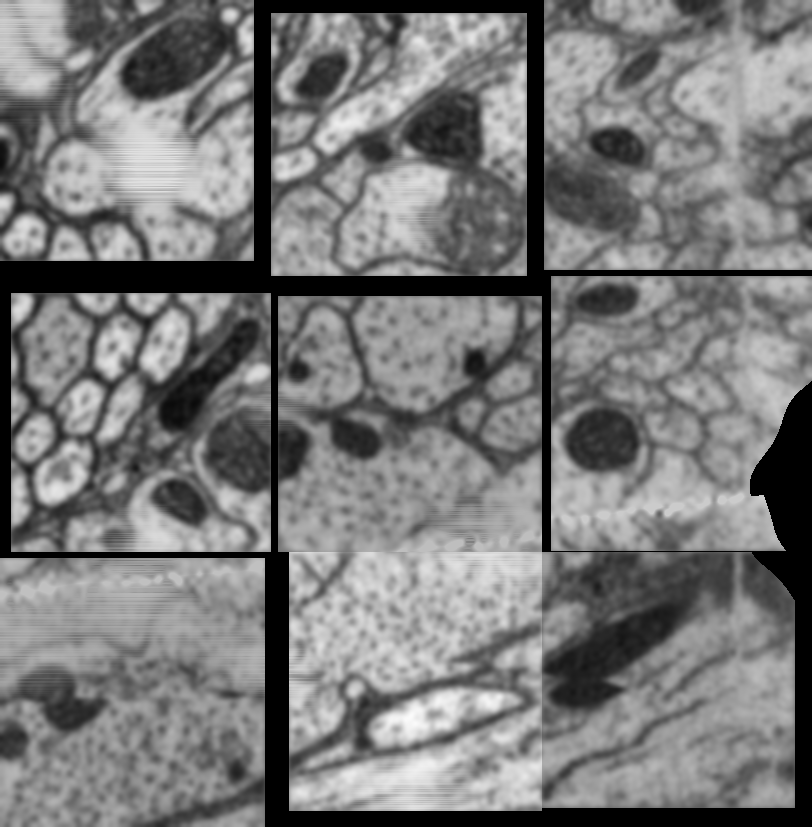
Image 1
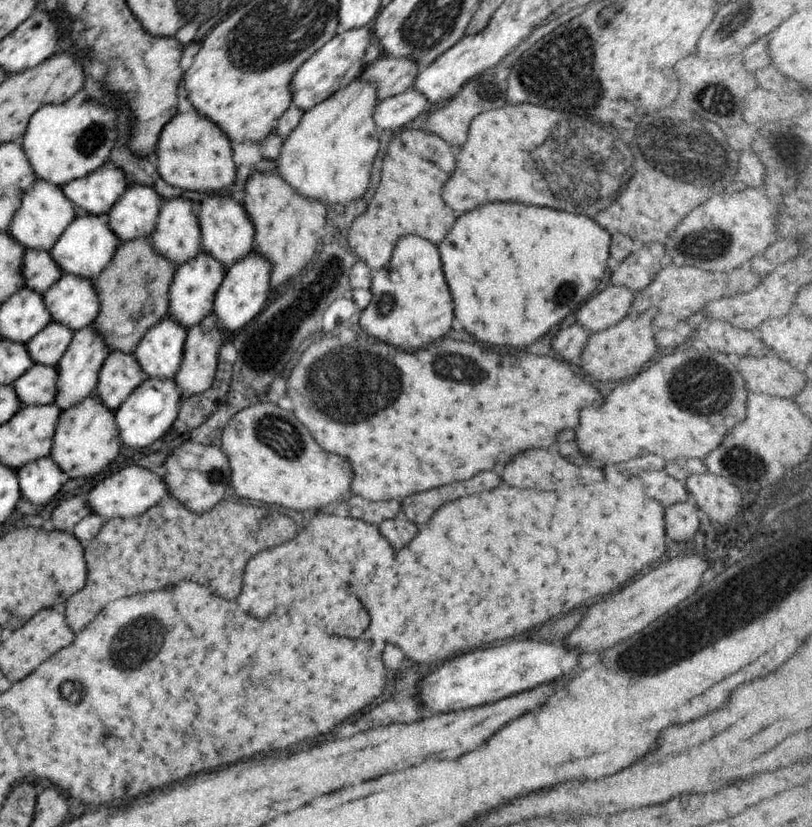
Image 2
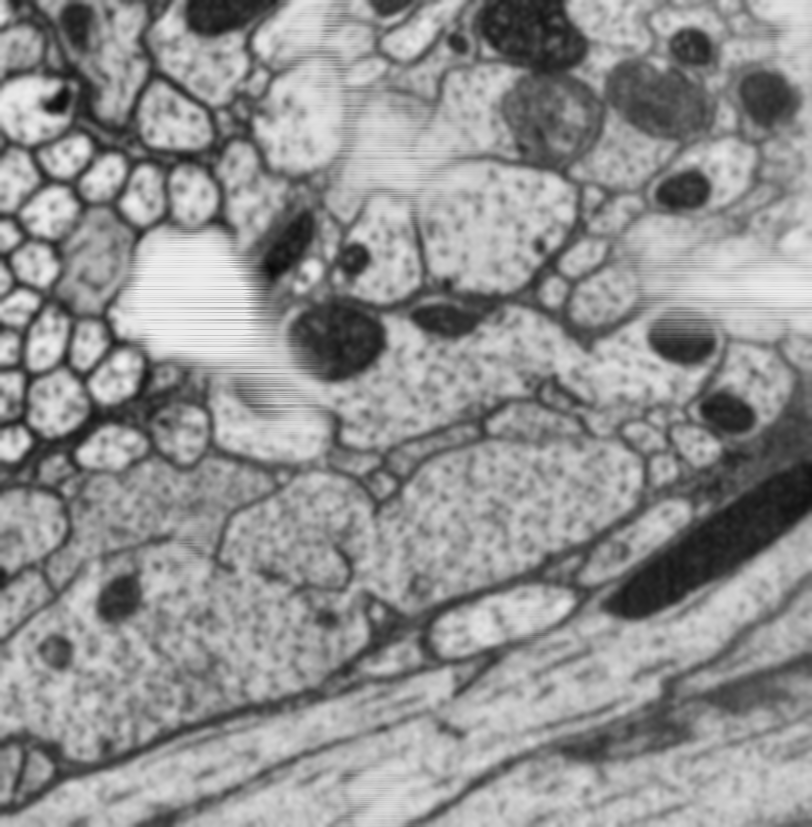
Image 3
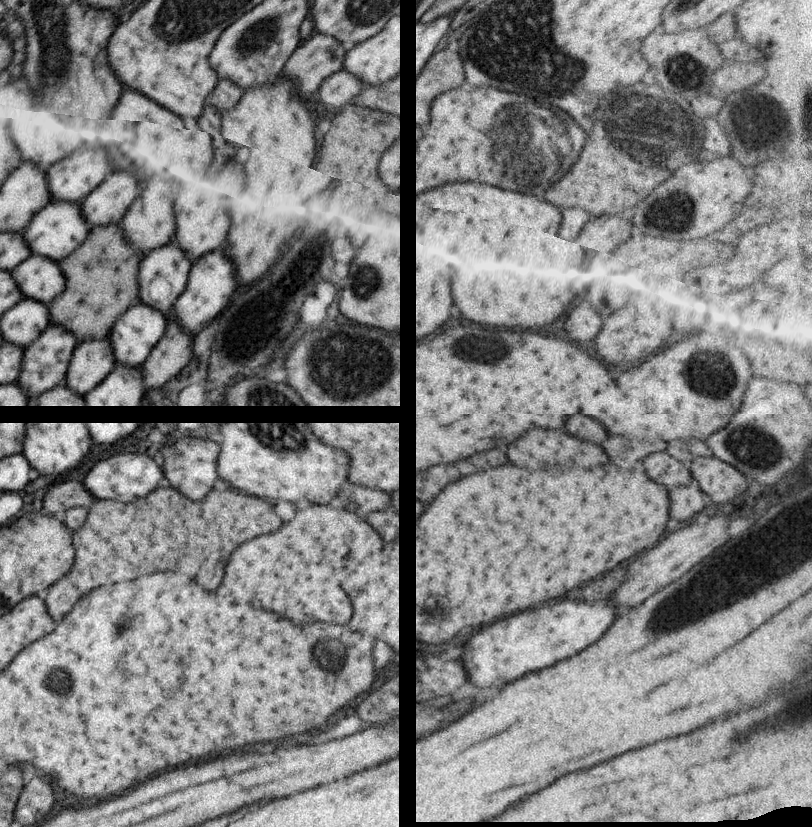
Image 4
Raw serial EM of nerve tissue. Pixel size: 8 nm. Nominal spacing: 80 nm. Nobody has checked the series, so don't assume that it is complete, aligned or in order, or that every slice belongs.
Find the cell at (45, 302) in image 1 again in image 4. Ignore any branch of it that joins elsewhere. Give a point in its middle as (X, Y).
(102, 276)

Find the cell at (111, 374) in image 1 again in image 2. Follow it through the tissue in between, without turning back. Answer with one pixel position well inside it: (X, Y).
(192, 293)

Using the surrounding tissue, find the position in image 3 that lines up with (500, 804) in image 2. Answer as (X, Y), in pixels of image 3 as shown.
(484, 755)

